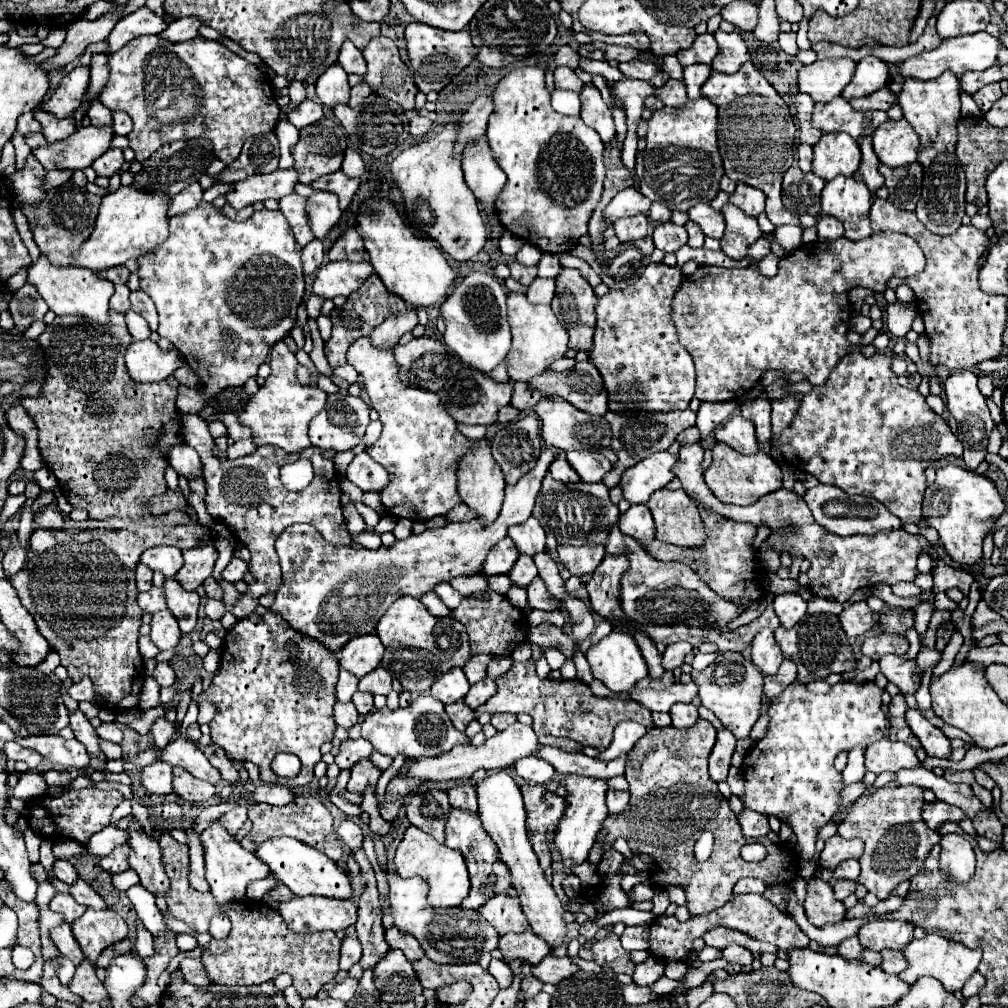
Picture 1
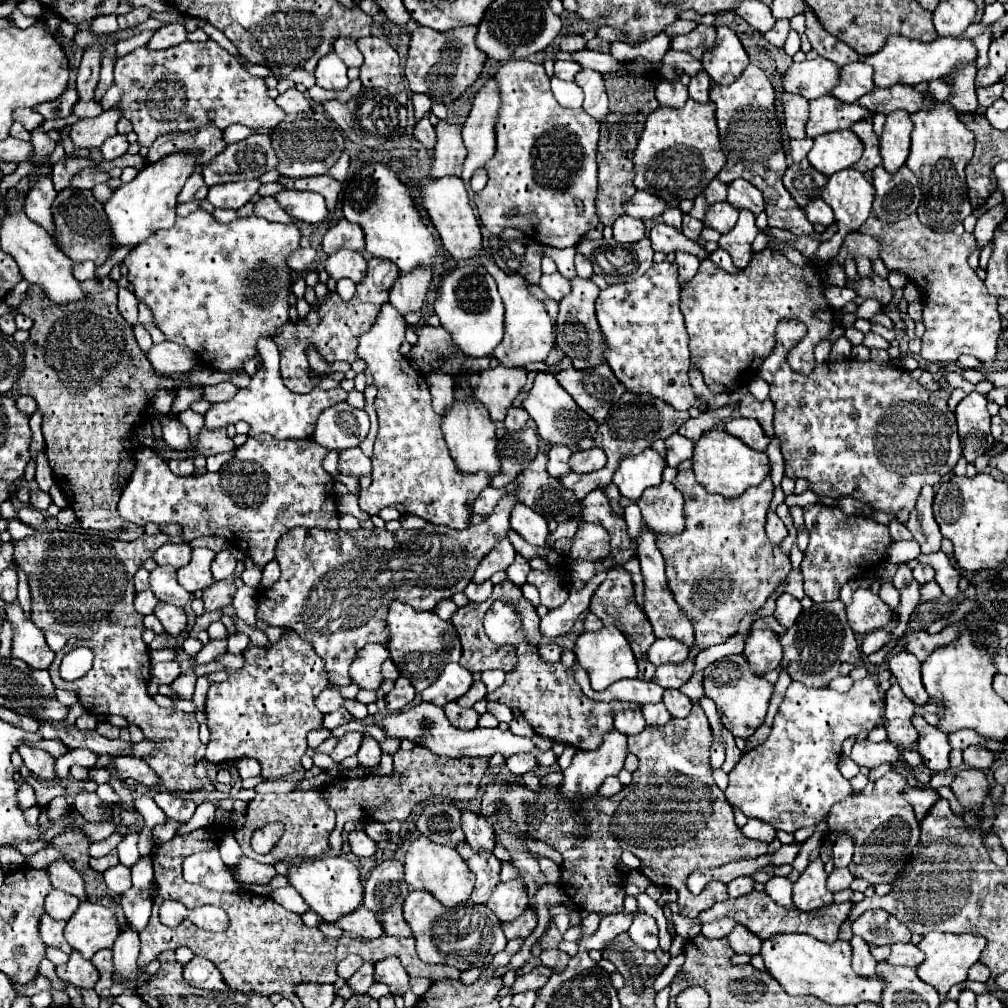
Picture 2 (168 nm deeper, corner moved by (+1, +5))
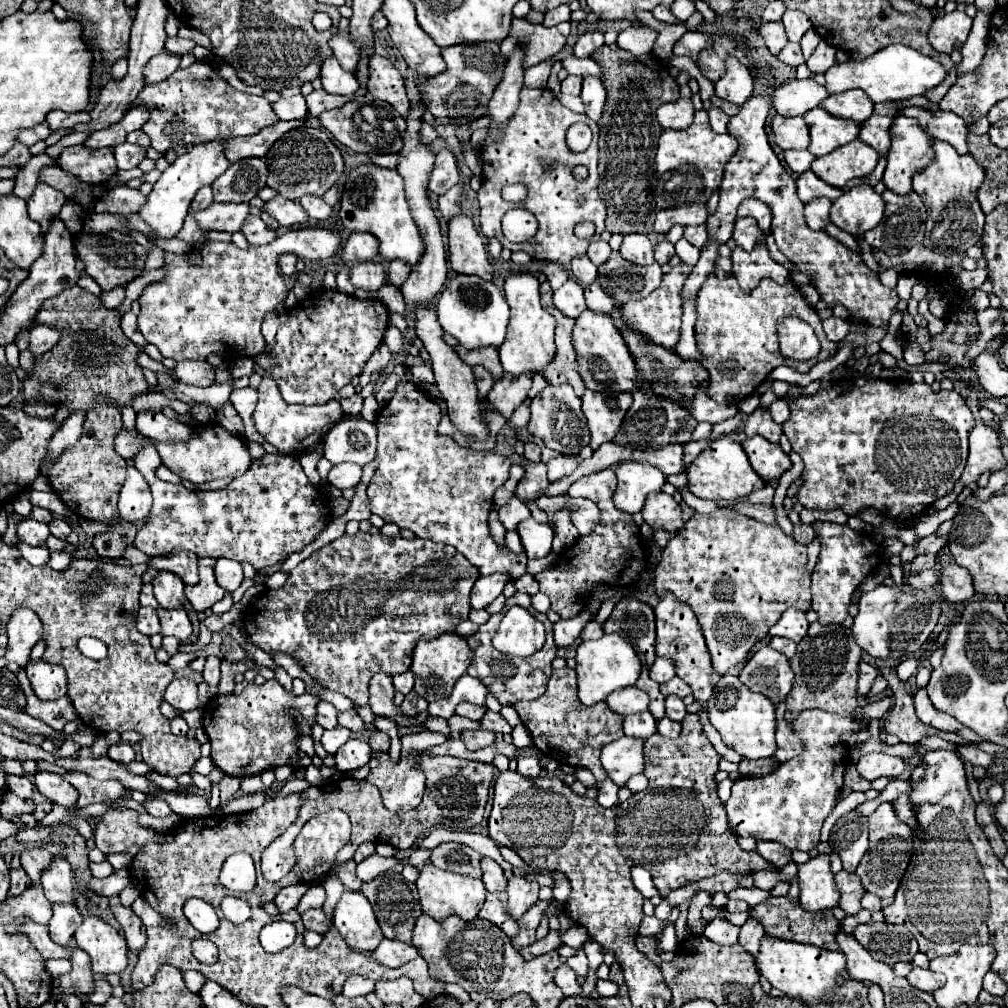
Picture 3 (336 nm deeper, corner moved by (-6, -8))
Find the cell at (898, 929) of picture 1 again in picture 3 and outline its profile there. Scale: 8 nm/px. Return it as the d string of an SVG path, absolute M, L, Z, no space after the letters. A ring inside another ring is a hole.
M886 922L860 924L854 930L854 938L870 950L874 958L886 962L888 966L894 966L900 960L912 960L918 952L918 942L906 928Z

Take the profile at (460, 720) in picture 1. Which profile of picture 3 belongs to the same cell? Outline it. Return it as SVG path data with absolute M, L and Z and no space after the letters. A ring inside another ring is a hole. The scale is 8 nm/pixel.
M464 730L462 732L462 742L466 744L468 750L480 750L480 748L490 746L494 742L494 732L486 732L486 730Z

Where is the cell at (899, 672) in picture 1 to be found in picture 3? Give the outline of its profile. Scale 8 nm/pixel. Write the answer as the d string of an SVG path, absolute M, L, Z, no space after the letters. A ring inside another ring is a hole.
M916 688L914 690L914 706L916 706L916 714L918 718L936 728L936 730L946 730L946 732L958 732L962 738L966 740L972 740L972 742L980 742L982 738L978 738L976 732L970 732L970 728L962 726L958 720L954 720L952 716L936 710L932 704L930 704L930 698L926 696L926 690L924 688Z

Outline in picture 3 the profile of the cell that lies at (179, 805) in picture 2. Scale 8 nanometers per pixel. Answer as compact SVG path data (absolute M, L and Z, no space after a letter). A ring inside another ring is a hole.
M156 798L156 800L150 800L150 802L146 802L144 806L146 806L148 814L152 814L152 816L158 816L158 818L164 818L164 816L172 814L170 806L168 806L164 800L160 800L160 798Z

